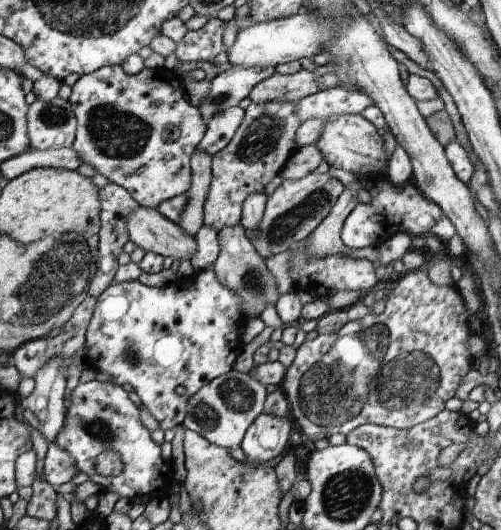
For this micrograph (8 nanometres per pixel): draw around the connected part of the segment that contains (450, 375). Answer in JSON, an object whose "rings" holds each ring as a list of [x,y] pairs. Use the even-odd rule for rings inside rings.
{"rings":[[[424,266],[416,270],[407,272],[404,275],[398,285],[392,289],[389,295],[389,299],[386,301],[386,309],[380,315],[376,315],[371,312],[362,319],[356,319],[355,321],[349,321],[347,325],[344,325],[340,329],[339,333],[334,334],[320,334],[313,341],[305,341],[300,348],[297,349],[296,359],[292,365],[285,371],[285,377],[280,389],[288,399],[292,417],[297,424],[297,430],[306,434],[311,439],[328,439],[333,434],[342,434],[346,437],[363,424],[377,424],[380,426],[391,426],[395,429],[409,429],[427,420],[433,419],[438,416],[438,413],[442,410],[442,399],[444,403],[448,399],[454,398],[456,393],[456,387],[460,385],[462,377],[472,369],[472,353],[468,351],[468,341],[472,337],[472,327],[470,327],[470,319],[468,319],[468,313],[466,313],[466,307],[464,307],[464,301],[462,297],[456,293],[454,287],[438,286],[434,285],[430,281]]]}

